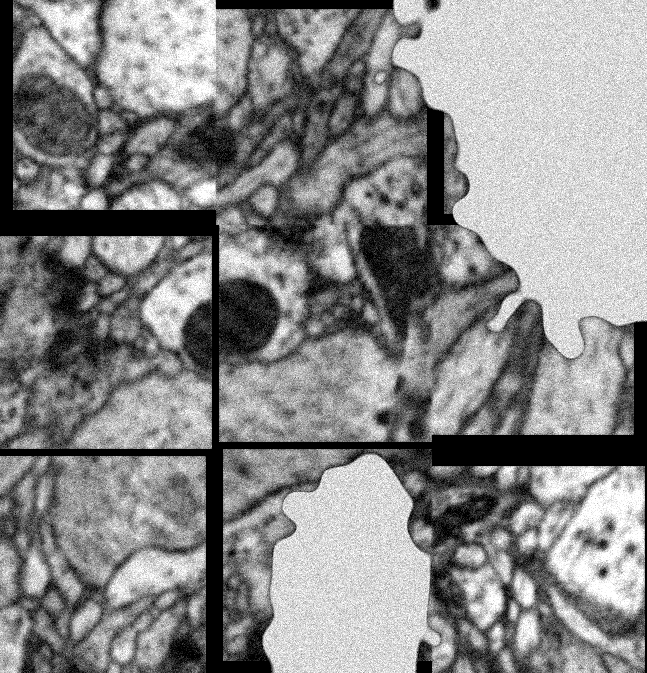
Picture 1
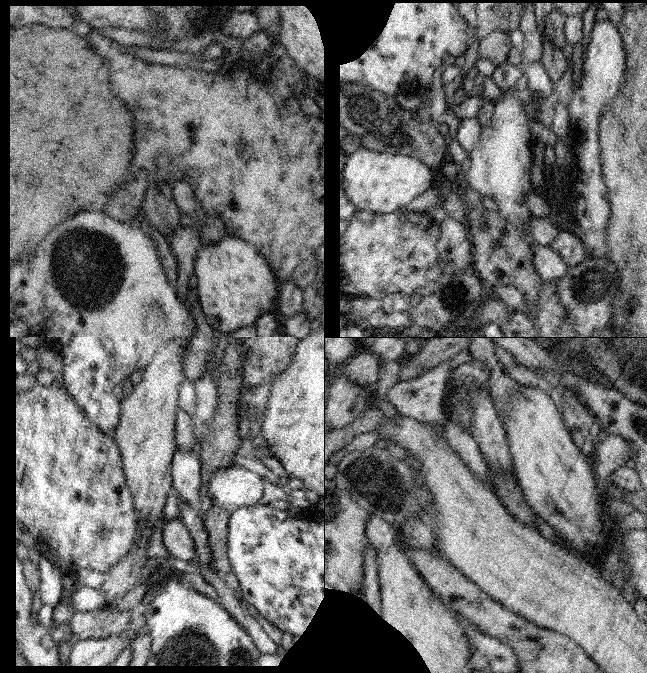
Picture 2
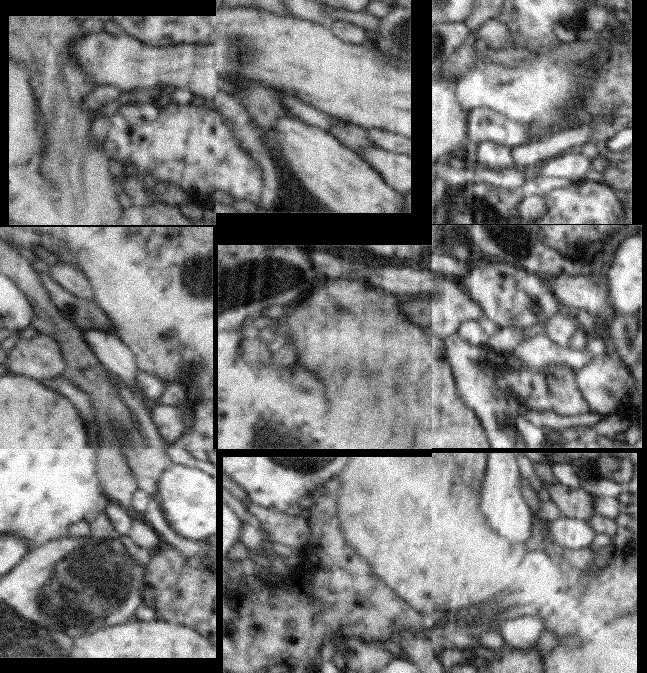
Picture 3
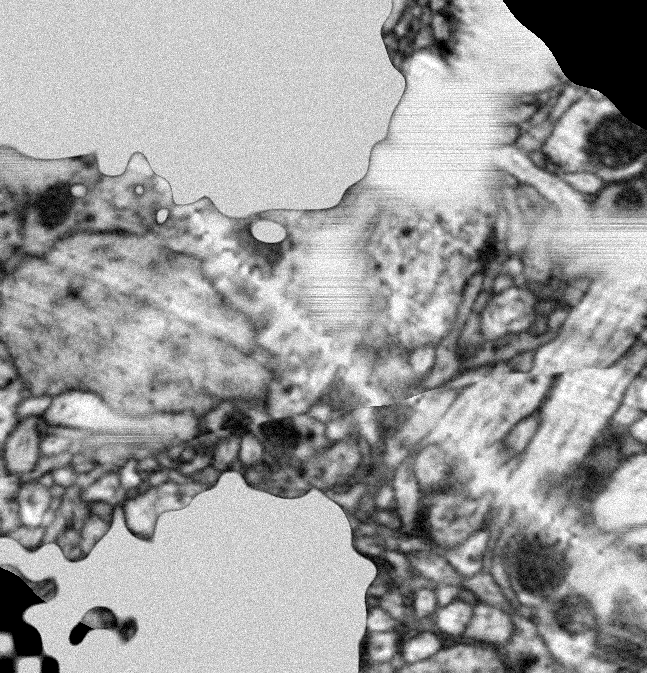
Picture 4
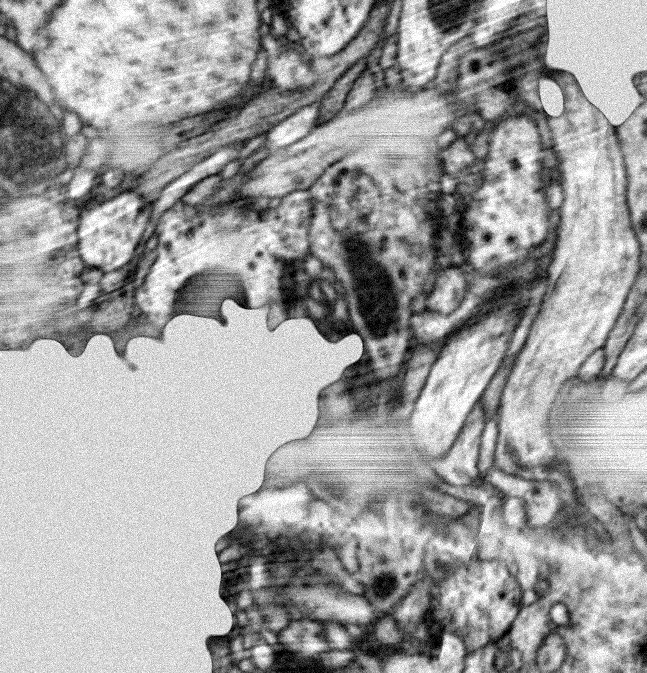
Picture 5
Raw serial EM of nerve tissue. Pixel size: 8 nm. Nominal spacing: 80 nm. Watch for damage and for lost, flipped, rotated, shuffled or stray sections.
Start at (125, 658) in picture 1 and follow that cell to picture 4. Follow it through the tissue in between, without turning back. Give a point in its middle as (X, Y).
(22, 452)

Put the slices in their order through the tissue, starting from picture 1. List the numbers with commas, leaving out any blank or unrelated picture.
1, 3, 5, 2, 4

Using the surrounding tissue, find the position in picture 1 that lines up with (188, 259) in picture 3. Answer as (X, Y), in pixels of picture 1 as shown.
(403, 225)

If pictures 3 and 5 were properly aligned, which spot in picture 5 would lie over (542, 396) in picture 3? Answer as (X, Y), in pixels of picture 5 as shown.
(286, 579)

